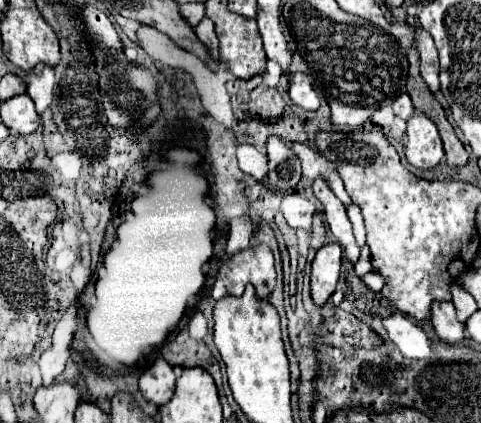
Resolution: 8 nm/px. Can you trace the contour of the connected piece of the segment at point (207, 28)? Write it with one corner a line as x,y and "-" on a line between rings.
204,17
204,19
194,27
194,31
196,31
198,39
208,47
208,51
212,53
212,57
216,59
220,53
218,53
218,37
216,37
216,33
214,33
214,23
212,23
208,17

